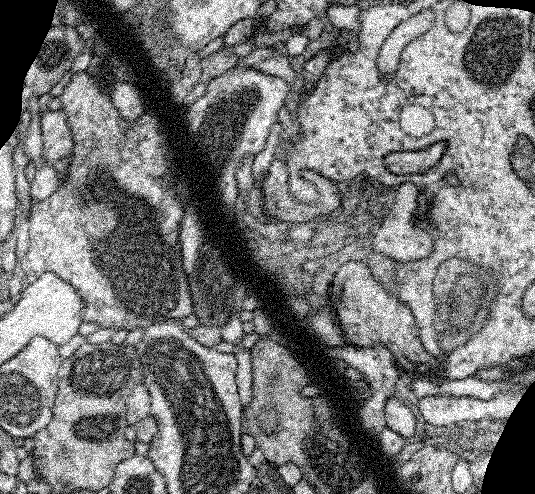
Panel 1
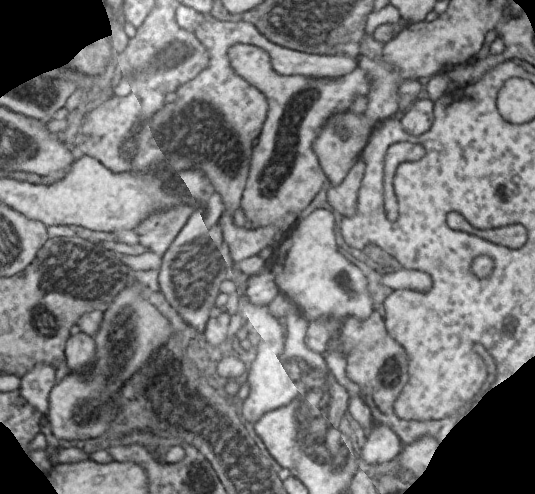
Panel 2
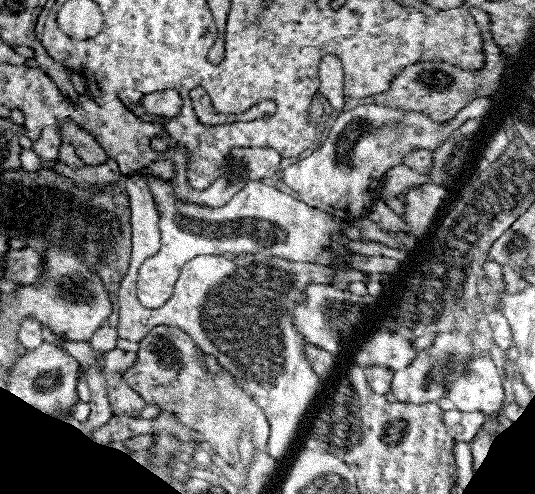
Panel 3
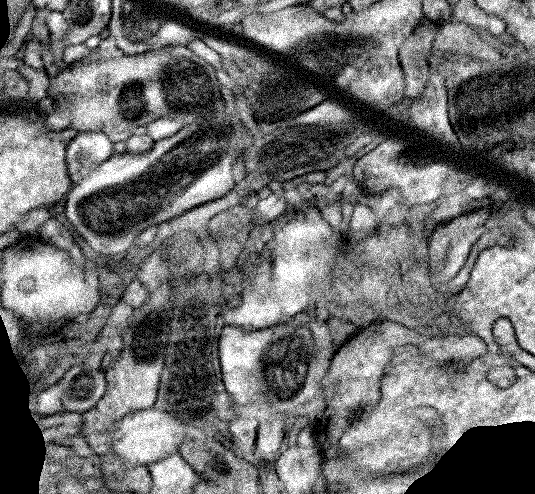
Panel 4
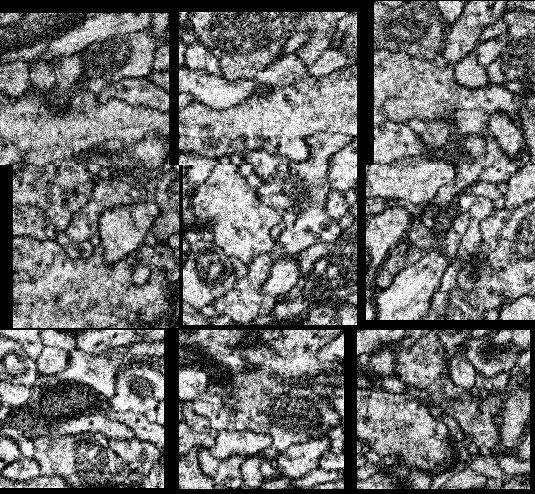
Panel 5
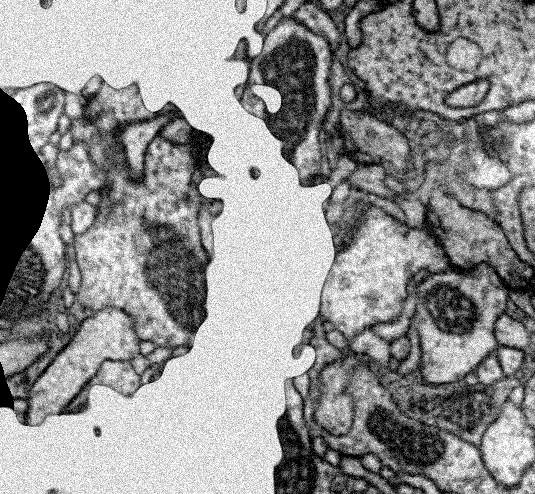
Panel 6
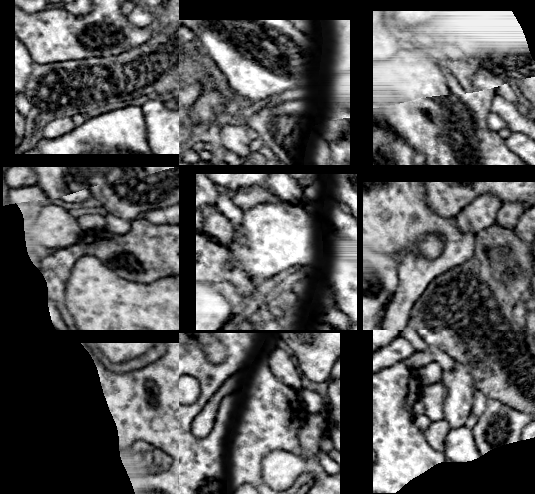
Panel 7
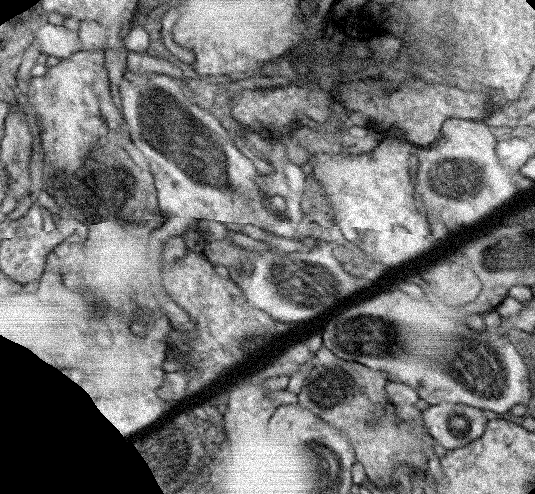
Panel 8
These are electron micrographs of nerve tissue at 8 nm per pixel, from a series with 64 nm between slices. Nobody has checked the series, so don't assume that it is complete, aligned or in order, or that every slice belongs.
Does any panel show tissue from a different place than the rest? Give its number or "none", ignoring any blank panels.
5

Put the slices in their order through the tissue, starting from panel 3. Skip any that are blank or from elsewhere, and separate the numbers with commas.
3, 2, 7, 4, 1, 6, 8

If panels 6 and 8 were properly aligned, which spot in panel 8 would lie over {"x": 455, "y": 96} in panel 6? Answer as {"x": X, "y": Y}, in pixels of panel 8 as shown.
{"x": 298, "y": 21}

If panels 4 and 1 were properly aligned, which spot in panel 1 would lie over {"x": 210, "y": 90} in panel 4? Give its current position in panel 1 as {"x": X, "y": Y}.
{"x": 115, "y": 352}

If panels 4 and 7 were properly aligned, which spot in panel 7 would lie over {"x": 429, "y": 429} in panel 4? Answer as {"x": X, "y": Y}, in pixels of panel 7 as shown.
{"x": 144, "y": 348}

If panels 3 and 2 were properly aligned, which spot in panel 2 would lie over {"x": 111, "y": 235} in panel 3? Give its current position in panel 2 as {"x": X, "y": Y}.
{"x": 301, "y": 32}

